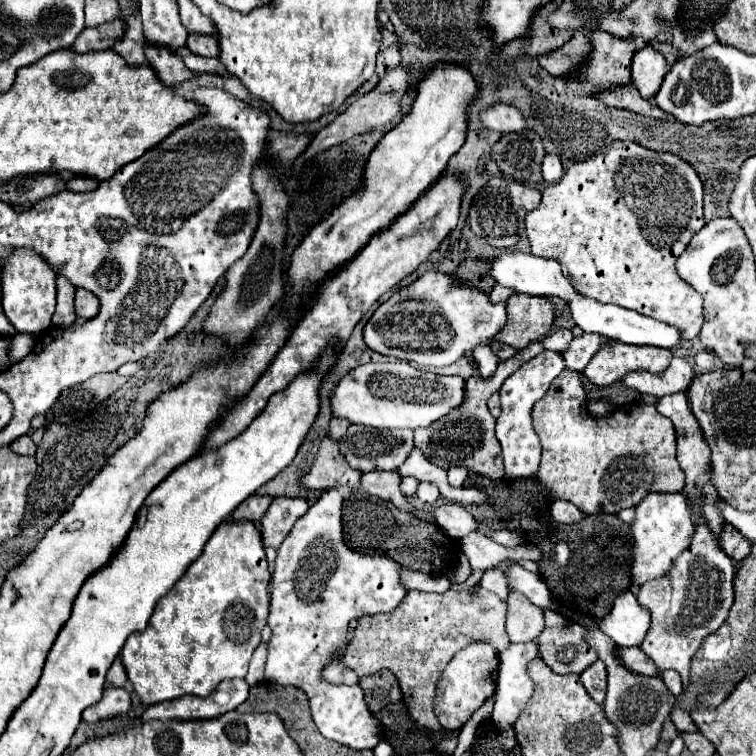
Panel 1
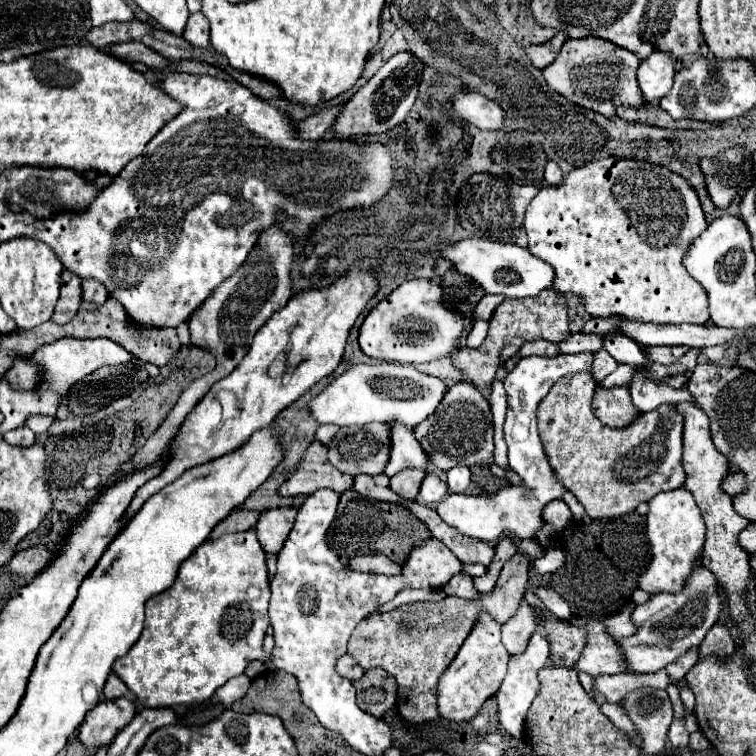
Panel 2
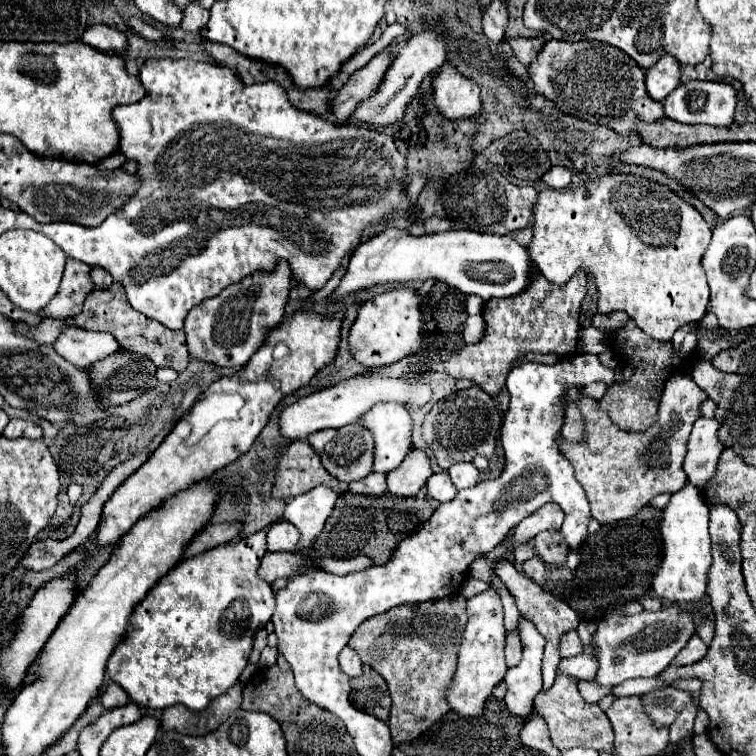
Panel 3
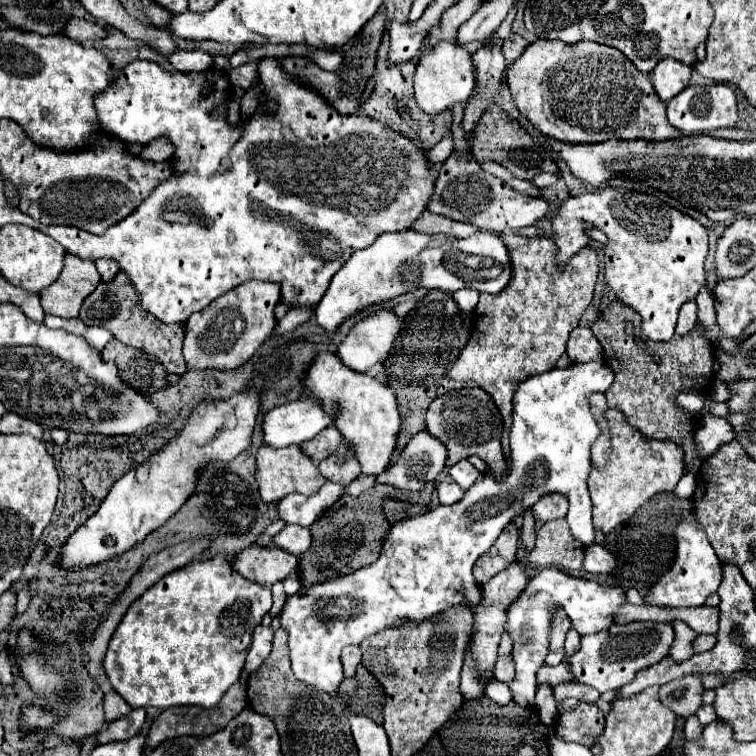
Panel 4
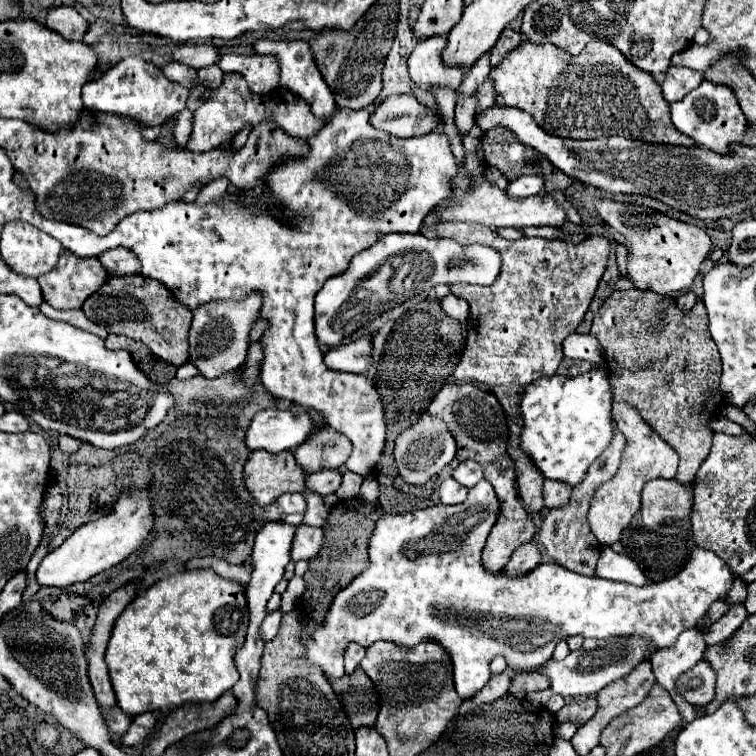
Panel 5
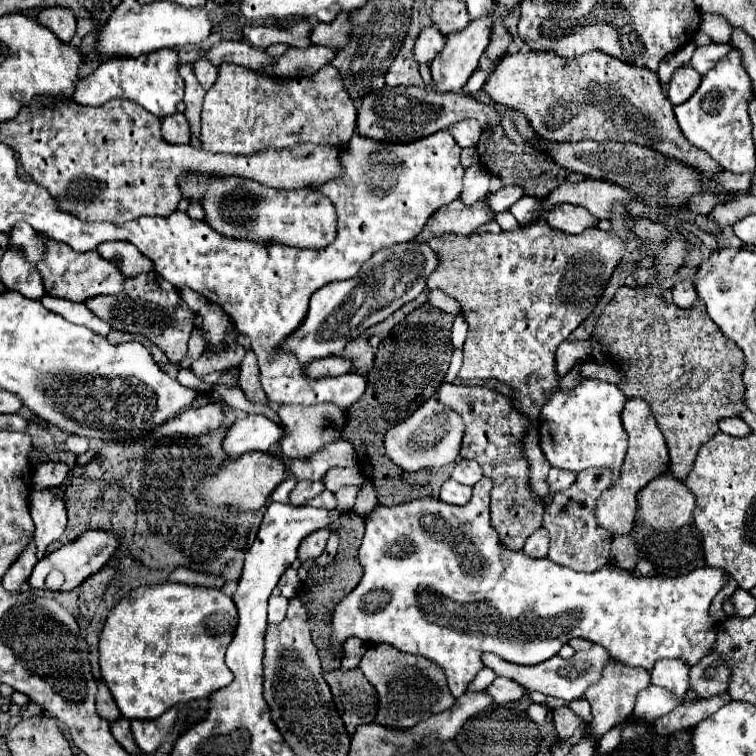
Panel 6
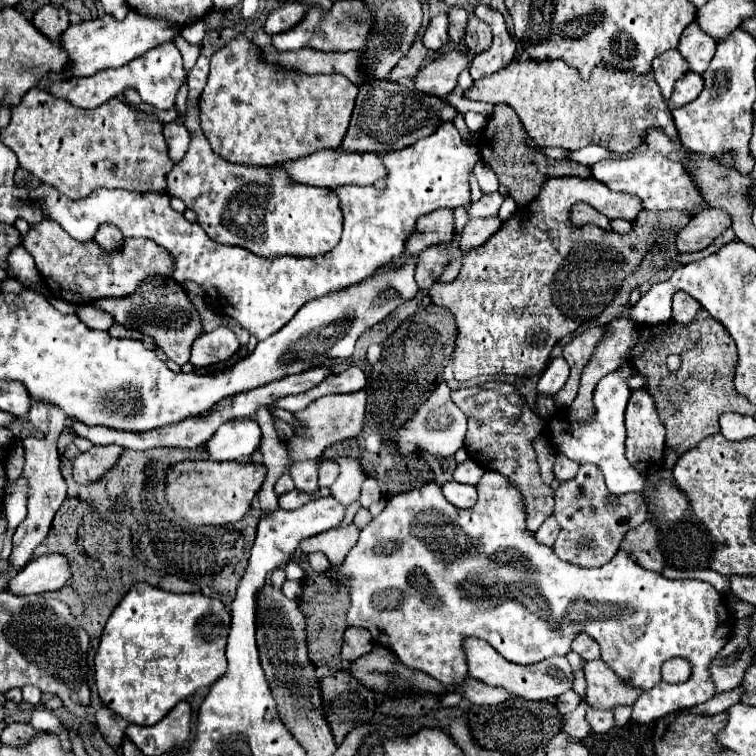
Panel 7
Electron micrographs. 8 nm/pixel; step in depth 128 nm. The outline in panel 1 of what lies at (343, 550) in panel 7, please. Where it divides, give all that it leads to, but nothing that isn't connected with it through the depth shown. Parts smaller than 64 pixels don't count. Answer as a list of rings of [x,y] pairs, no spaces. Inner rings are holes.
[[[276,498],[260,520],[262,542],[268,548],[280,548],[294,522],[304,516],[308,502],[304,498]]]

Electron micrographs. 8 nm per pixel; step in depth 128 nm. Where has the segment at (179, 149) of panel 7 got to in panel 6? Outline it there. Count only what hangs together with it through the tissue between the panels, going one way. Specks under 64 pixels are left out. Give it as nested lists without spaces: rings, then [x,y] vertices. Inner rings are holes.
[[[172,114],[168,118],[162,118],[162,138],[170,144],[190,142],[190,126],[184,114]]]

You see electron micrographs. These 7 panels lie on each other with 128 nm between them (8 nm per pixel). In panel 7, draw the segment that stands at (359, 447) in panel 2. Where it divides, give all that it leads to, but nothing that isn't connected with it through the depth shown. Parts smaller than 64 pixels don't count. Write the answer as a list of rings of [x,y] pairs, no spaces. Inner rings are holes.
[[[292,490],[292,492],[286,492],[286,494],[280,496],[280,508],[284,508],[284,510],[296,510],[302,504],[306,504],[308,500],[310,500],[308,494],[298,492],[298,490]]]

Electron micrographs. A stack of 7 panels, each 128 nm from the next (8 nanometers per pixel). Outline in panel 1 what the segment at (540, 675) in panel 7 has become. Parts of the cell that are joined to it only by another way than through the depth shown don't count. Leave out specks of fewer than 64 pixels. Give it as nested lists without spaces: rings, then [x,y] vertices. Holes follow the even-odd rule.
[[[696,516],[696,534],[688,550],[680,554],[670,574],[660,580],[642,584],[642,606],[652,616],[650,630],[640,644],[642,652],[658,666],[658,670],[676,670],[682,676],[682,686],[688,688],[690,660],[700,648],[702,640],[716,632],[728,618],[728,610],[734,602],[734,566],[728,556],[718,548],[712,532]]]

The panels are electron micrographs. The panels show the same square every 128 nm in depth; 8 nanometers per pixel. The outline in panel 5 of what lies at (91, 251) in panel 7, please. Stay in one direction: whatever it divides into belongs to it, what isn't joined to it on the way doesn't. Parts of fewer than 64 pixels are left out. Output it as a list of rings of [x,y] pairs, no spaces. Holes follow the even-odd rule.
[[[64,250],[60,254],[60,260],[56,264],[56,268],[52,268],[52,272],[44,274],[38,278],[40,282],[40,288],[42,288],[42,294],[44,294],[44,300],[54,306],[54,308],[60,308],[60,310],[72,310],[72,308],[82,308],[84,300],[96,292],[100,286],[104,286],[108,280],[108,272],[104,272],[104,266],[100,264],[98,258],[78,258],[78,256],[72,256],[72,252]]]

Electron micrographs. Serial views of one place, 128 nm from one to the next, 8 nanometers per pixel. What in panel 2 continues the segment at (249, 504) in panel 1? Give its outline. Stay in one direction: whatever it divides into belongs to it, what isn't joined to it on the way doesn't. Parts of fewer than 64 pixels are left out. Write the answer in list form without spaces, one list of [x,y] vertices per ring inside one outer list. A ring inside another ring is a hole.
[[[232,512],[228,518],[224,518],[212,532],[210,532],[210,538],[218,538],[222,534],[230,534],[230,532],[244,532],[244,530],[250,530],[256,526],[258,522],[258,512]]]

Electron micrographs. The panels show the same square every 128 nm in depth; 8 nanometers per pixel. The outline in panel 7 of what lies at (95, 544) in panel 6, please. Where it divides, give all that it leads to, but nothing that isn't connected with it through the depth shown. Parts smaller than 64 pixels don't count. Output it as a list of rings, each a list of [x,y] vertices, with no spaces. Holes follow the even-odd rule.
[[[40,556],[30,560],[14,578],[8,582],[8,592],[14,596],[42,594],[48,590],[60,590],[70,578],[70,566],[64,556]]]

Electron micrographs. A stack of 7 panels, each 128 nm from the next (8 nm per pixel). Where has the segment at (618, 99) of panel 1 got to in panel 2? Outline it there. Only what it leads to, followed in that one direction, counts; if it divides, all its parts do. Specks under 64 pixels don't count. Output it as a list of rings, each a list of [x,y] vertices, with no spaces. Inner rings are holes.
[[[644,104],[644,110],[632,110],[622,106],[618,110],[618,116],[622,120],[632,120],[632,122],[642,122],[642,124],[652,124],[656,128],[668,128],[668,130],[680,130],[680,128],[692,128],[692,130],[704,130],[712,128],[712,122],[696,122],[696,120],[674,120],[668,112],[664,112],[660,106]]]

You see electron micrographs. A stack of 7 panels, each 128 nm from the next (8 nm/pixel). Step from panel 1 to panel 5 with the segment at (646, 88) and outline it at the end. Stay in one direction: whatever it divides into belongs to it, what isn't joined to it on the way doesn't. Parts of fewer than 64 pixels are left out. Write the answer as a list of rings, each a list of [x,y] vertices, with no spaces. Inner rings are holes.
[[[670,66],[666,72],[666,80],[662,82],[664,98],[672,104],[682,100],[688,92],[692,92],[702,82],[702,74],[688,68],[674,68]]]

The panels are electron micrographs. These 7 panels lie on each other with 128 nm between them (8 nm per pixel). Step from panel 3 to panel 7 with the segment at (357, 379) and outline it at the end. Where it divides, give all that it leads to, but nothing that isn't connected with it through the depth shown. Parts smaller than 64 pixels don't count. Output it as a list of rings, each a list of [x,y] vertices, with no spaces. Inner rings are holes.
[[[240,418],[230,420],[228,424],[222,424],[218,432],[204,444],[204,452],[208,454],[208,460],[224,462],[224,460],[248,460],[252,452],[260,446],[260,428],[258,422],[252,418]]]

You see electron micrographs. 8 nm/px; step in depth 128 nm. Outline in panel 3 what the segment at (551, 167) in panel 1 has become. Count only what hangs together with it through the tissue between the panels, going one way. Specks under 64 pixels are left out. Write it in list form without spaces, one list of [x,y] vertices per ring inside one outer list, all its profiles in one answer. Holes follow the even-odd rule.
[[[552,166],[544,174],[544,184],[550,186],[550,188],[554,188],[554,190],[568,188],[570,186],[570,180],[572,180],[572,174],[568,172],[568,168],[562,168],[562,166]]]

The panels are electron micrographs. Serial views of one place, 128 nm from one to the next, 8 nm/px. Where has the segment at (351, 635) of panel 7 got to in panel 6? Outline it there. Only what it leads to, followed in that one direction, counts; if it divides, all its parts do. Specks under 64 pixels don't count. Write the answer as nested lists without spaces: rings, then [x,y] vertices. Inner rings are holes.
[[[350,636],[344,644],[342,644],[342,650],[344,650],[344,656],[342,656],[342,668],[344,670],[352,670],[360,664],[360,658],[366,650],[366,644],[364,640],[356,638],[356,636]]]

